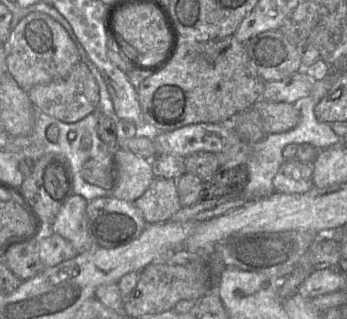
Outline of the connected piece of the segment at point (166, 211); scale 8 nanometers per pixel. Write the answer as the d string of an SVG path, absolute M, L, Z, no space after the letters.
M155 178L146 192L135 200L148 225L164 223L183 207L179 200L176 180Z

